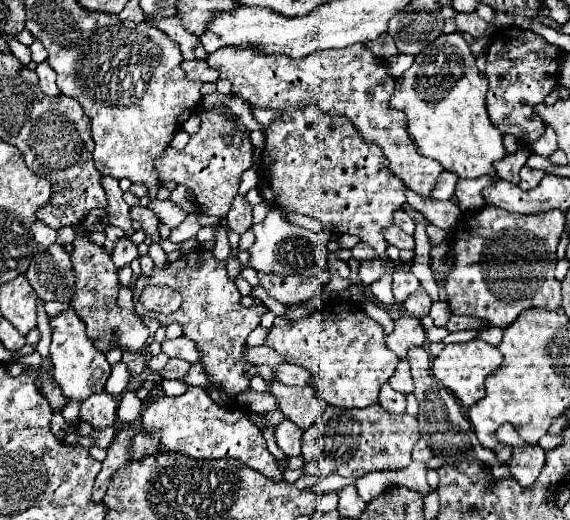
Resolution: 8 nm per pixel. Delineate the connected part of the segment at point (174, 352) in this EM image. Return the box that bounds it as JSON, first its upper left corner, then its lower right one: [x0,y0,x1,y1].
[161,336,201,364]

